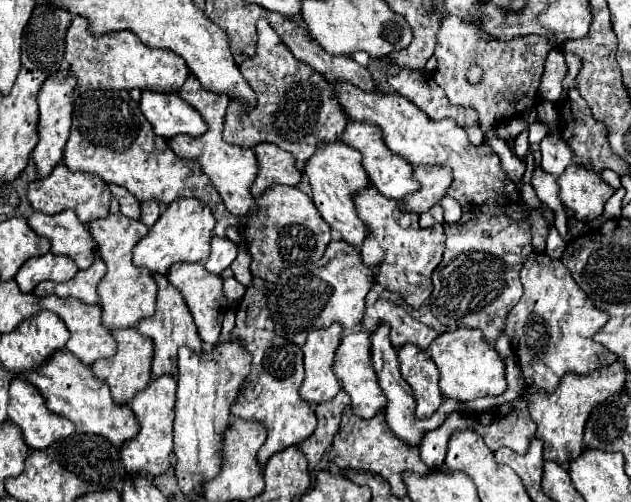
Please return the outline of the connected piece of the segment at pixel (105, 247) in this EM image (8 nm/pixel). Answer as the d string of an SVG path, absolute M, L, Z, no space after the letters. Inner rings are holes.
M122 213L108 215L106 219L96 219L90 223L90 233L98 243L98 251L102 261L106 263L106 275L98 283L100 307L102 307L102 325L106 329L128 329L134 327L138 321L148 319L154 315L156 307L156 281L154 277L132 265L132 247L148 233L148 227L124 217Z

